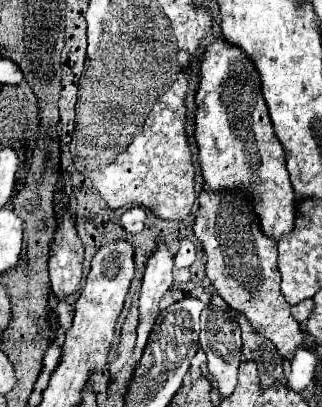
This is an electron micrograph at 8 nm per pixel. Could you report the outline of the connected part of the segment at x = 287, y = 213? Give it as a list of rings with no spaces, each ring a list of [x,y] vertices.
[[[226,40],[214,42],[200,66],[196,104],[196,144],[206,184],[212,190],[242,192],[258,216],[260,230],[274,242],[294,232],[296,208],[284,164],[284,150],[274,136],[260,90],[260,76],[250,58],[242,50],[232,48]]]

